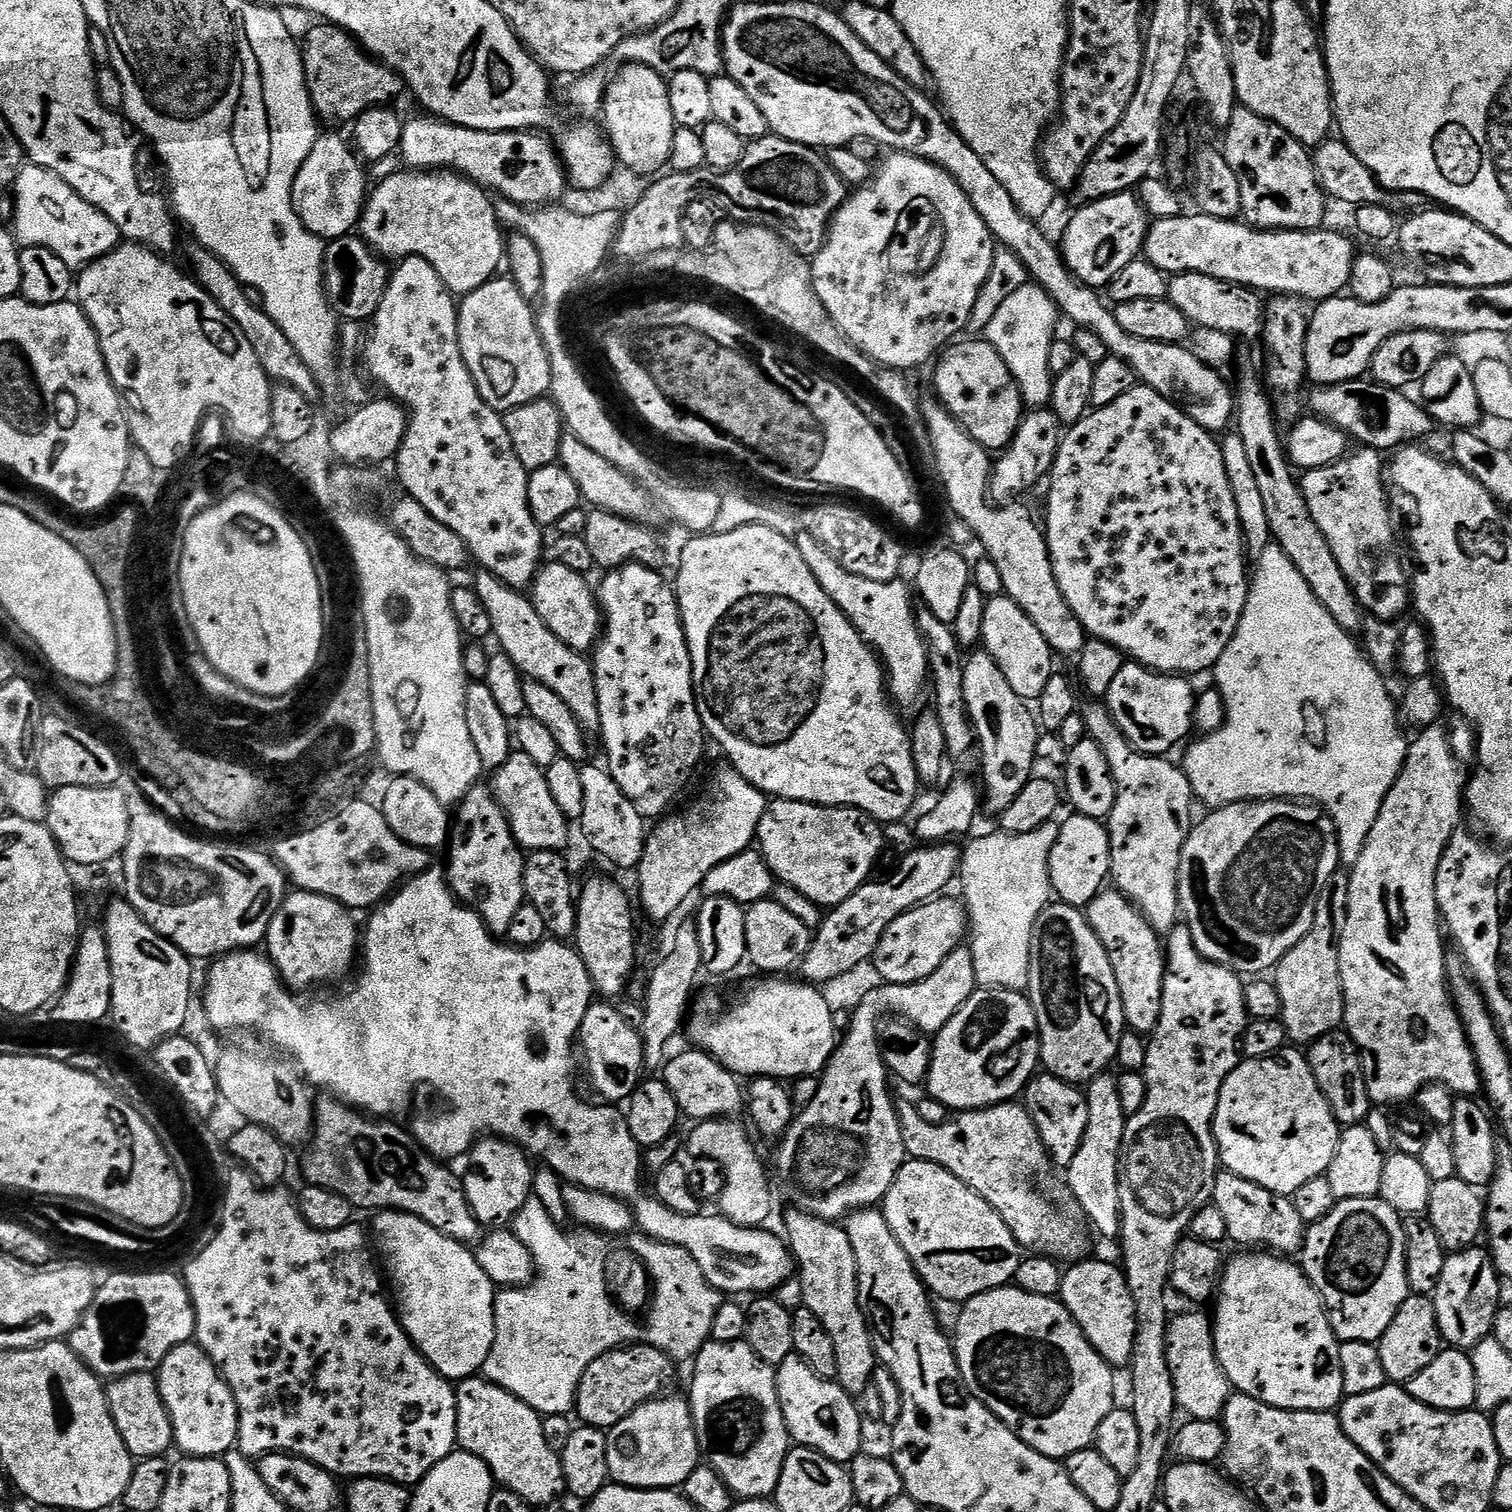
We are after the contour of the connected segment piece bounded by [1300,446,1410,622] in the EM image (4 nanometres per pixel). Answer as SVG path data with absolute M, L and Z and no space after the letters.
M1363 446L1355 450L1330 466L1307 469L1300 480L1300 489L1363 611L1392 622L1397 619L1395 616L1409 611L1410 576L1404 573L1404 564L1396 553L1396 532L1384 497L1386 472L1380 469L1381 453Z

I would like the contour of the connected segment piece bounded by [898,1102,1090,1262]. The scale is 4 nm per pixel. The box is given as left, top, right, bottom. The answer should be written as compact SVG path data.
M1009 1102L996 1104L993 1108L973 1108L966 1112L956 1112L943 1124L921 1120L920 1109L915 1103L901 1103L898 1115L905 1153L913 1160L934 1162L950 1170L954 1178L970 1186L970 1190L980 1195L1006 1222L1021 1249L1038 1256L1051 1256L1057 1262L1079 1262L1089 1255L1090 1228L1079 1207L1073 1206L1067 1199L1051 1200L1046 1193L1040 1192L1039 1182L1047 1174L1048 1168L1050 1169L1050 1161L1048 1151L1044 1148L1038 1130L1023 1103Z

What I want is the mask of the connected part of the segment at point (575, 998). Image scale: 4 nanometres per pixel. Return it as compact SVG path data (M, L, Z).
M430 866L424 872L421 872L419 876L411 877L407 882L399 885L396 891L392 893L391 897L384 901L383 904L379 905L371 913L372 916L368 920L368 925L363 925L362 928L362 963L359 965L360 968L360 977L356 980L356 985L353 986L352 989L349 990L348 993L345 994L344 997L340 996L316 996L313 998L309 1004L303 1004L302 1001L299 1000L297 993L293 991L293 989L287 987L283 980L280 979L280 976L276 973L276 968L272 964L272 961L268 959L267 955L261 954L259 956L259 951L256 950L241 950L239 952L230 952L226 956L222 956L211 961L210 967L212 969L208 972L208 989L204 992L204 1012L208 1015L208 1024L210 1027L213 1028L216 1032L236 1032L239 1028L245 1028L248 1032L257 1032L260 1036L265 1036L266 1039L269 1040L270 1043L273 1044L276 1048L281 1048L283 1055L285 1057L291 1058L295 1063L298 1065L299 1071L303 1073L306 1077L307 1083L309 1085L317 1084L318 1087L324 1088L320 1089L323 1090L325 1093L331 1094L341 1100L344 1101L345 1104L352 1105L353 1108L365 1113L371 1114L373 1117L376 1118L392 1118L395 1112L404 1112L408 1108L408 1103L412 1100L412 1091L415 1088L420 1088L423 1084L429 1084L430 1087L433 1088L434 1091L437 1092L438 1095L441 1096L442 1099L448 1103L448 1108L444 1108L441 1110L437 1116L420 1116L417 1118L416 1121L410 1125L410 1131L413 1136L415 1136L416 1141L420 1143L421 1149L423 1151L430 1153L430 1155L435 1156L437 1160L441 1162L453 1162L452 1160L456 1160L459 1156L462 1158L467 1157L469 1153L472 1151L472 1147L476 1144L478 1138L483 1137L485 1134L491 1134L493 1137L503 1137L508 1141L512 1141L512 1143L516 1144L518 1147L523 1148L524 1151L528 1154L529 1157L535 1158L537 1160L540 1159L539 1162L543 1167L551 1168L553 1171L557 1173L560 1179L564 1182L567 1182L569 1185L576 1185L582 1188L589 1188L590 1191L598 1191L602 1194L612 1195L616 1199L620 1199L628 1204L629 1208L631 1208L634 1216L635 1216L635 1227L639 1229L641 1233L645 1236L649 1236L652 1240L661 1240L662 1242L666 1242L667 1244L673 1244L674 1246L678 1246L682 1250L686 1250L690 1253L692 1257L698 1262L698 1266L702 1270L702 1274L708 1281L714 1285L719 1292L722 1294L728 1294L728 1292L756 1292L752 1294L772 1294L775 1293L777 1290L782 1287L782 1285L787 1284L790 1277L793 1275L794 1272L794 1261L792 1258L791 1251L785 1243L783 1239L779 1235L778 1237L775 1236L772 1232L764 1232L768 1231L765 1230L763 1227L759 1228L743 1228L742 1226L738 1226L734 1222L730 1222L726 1219L723 1214L715 1214L716 1216L700 1216L701 1214L688 1214L682 1212L675 1212L674 1210L670 1210L667 1208L662 1201L657 1200L655 1195L649 1194L648 1196L644 1192L640 1192L640 1180L639 1176L642 1176L642 1149L639 1144L636 1143L636 1139L634 1138L634 1134L630 1134L630 1126L628 1125L628 1118L627 1115L623 1111L620 1112L618 1109L619 1107L616 1106L600 1106L604 1108L595 1108L592 1104L587 1104L586 1101L583 1100L582 1097L576 1093L576 1080L572 1077L572 1047L575 1049L578 1044L578 1037L580 1034L580 1027L582 1026L582 1018L586 1018L586 1010L594 1003L594 989L592 987L592 979L590 978L590 974L586 970L586 966L582 962L582 958L580 957L580 953L576 951L575 947L569 946L568 948L566 945L567 943L561 942L559 939L556 938L548 938L545 939L543 942L535 945L535 946L513 946L511 943L505 942L503 939L497 938L493 936L491 930L484 925L484 920L482 917L475 912L474 909L469 908L460 903L457 900L456 895L452 893L452 889L448 887L448 878L443 867L436 868L436 866Z

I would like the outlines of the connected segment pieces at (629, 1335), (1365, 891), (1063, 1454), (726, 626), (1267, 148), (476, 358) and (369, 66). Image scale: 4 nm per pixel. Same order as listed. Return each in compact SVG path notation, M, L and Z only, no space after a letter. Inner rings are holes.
M531 1198L525 1202L514 1221L516 1237L530 1250L536 1275L529 1284L497 1291L494 1302L496 1333L494 1346L482 1369L483 1379L507 1388L541 1417L566 1416L576 1407L576 1391L582 1374L598 1358L616 1348L641 1339L640 1328L633 1317L617 1304L610 1291L610 1261L607 1235L593 1230L568 1233L554 1224L542 1202Z
M1440 726L1423 729L1417 736L1420 737L1408 745L1406 762L1394 786L1390 786L1382 810L1378 810L1378 822L1374 822L1374 830L1370 830L1358 862L1351 865L1350 902L1346 926L1340 935L1344 1024L1360 1052L1366 1090L1376 1106L1411 1101L1426 1084L1441 1084L1460 1098L1475 1097L1475 1092L1479 1093L1482 1088L1468 1035L1452 1003L1442 917L1436 904L1438 866L1452 835L1461 827L1460 812L1462 816L1466 804L1463 797L1466 772L1464 776L1464 768L1452 753L1452 744Z
M1005 1286L990 1290L986 1294L978 1294L961 1308L964 1309L961 1310L960 1321L956 1324L954 1351L960 1367L960 1379L964 1381L964 1387L968 1389L968 1393L982 1401L1019 1440L1026 1442L1026 1446L1038 1450L1038 1454L1064 1462L1067 1461L1070 1454L1074 1454L1083 1448L1093 1447L1098 1426L1102 1426L1102 1418L1106 1418L1106 1414L1110 1414L1117 1403L1116 1380L1112 1377L1114 1375L1112 1365L1105 1362L1096 1353L1096 1347L1085 1338L1084 1331L1078 1326L1078 1322L1072 1317L1068 1307L1059 1299L1042 1298L1038 1294L1026 1294L1022 1289L1015 1286Z
M757 524L754 526L742 526L742 530L730 530L730 534L718 534L717 532L712 532L711 534L696 534L691 539L692 541L680 552L680 569L676 572L676 580L674 579L674 591L676 601L680 604L680 620L684 623L684 637L688 640L688 649L690 650L690 658L692 659L692 685L694 686L694 694L696 695L698 714L704 723L705 733L711 739L713 736L720 743L721 750L728 755L727 763L746 782L752 783L758 791L772 798L801 800L807 804L827 804L829 808L856 808L859 812L865 812L867 816L872 817L877 822L903 821L905 819L904 815L911 810L912 803L916 800L916 788L918 789L914 758L912 757L912 738L909 729L906 727L906 724L904 728L903 722L900 721L902 719L901 715L897 712L897 709L890 699L890 693L886 687L886 673L880 657L860 637L860 631L848 621L846 614L842 614L842 610L828 597L826 590L822 590L822 586L818 586L818 578L814 578L810 566L806 566L806 562L798 550L795 539L791 535L779 532L778 530L770 530L770 526L758 526Z
M1243 106L1234 110L1222 136L1224 157L1242 190L1240 211L1247 223L1261 230L1289 232L1311 232L1325 223L1326 197L1312 164L1313 153L1298 138Z
M500 279L489 280L478 290L461 299L458 306L459 342L462 346L463 360L474 378L475 385L478 386L480 396L492 409L505 412L545 397L551 391L552 371L545 344L541 340L540 331L537 330L535 311L531 303L519 292L513 280Z
M316 22L305 34L304 40L302 36L304 81L312 99L312 107L321 121L351 122L366 110L391 105L391 100L398 99L406 92L404 77L397 69L381 64L363 50L344 52L344 40L344 29L327 22Z

